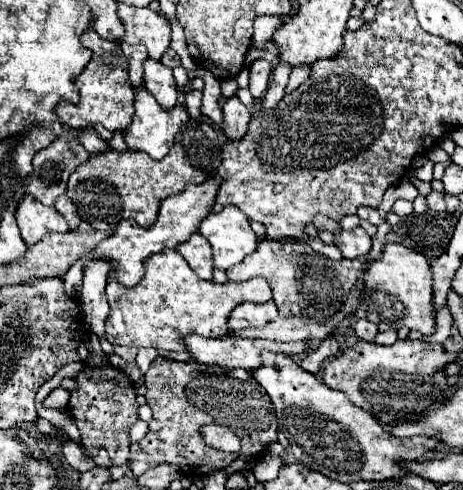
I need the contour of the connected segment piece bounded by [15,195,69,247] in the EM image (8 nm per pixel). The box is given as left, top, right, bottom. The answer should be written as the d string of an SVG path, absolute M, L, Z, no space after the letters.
M25 195L15 211L21 237L27 247L35 245L49 233L67 233L67 221L55 211L55 207L45 207L31 195Z

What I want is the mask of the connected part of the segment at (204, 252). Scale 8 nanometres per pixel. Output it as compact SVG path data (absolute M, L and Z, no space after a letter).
M195 231L189 241L185 241L183 245L177 247L177 251L187 259L187 263L191 265L191 269L205 281L213 279L213 251L209 249L209 241L205 241L205 237L201 237L199 231Z

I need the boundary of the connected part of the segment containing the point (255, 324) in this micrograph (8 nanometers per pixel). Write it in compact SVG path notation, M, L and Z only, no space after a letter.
M273 301L267 303L243 303L237 305L237 309L229 315L229 329L241 331L241 329L259 329L261 325L267 325L273 321L273 317L279 317L279 309Z

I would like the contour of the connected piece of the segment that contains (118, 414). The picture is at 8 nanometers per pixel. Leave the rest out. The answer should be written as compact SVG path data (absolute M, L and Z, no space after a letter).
M85 365L85 369L75 377L77 387L71 391L69 399L69 411L75 419L81 441L89 455L97 455L101 447L109 451L109 457L113 459L113 465L123 465L129 461L129 429L139 419L137 417L137 399L135 399L135 387L131 379L115 369L115 367L103 367L103 369L91 369Z

